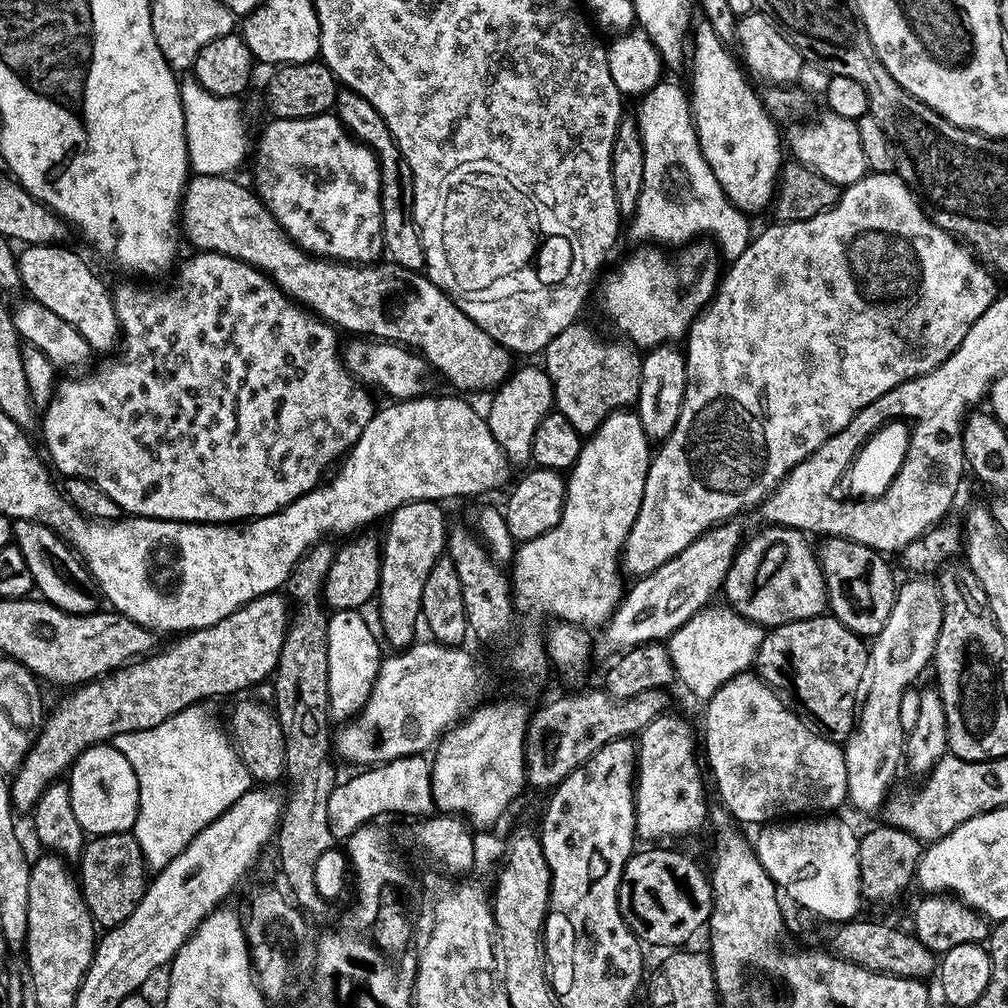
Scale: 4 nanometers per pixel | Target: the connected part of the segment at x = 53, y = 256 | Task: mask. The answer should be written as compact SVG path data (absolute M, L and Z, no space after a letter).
M34 244L23 251L18 256L23 291L28 291L27 295L46 306L46 310L54 310L58 318L70 322L70 326L74 326L74 330L86 338L93 353L111 353L121 339L120 323L112 292L96 277L95 270L78 253L71 252L68 246Z

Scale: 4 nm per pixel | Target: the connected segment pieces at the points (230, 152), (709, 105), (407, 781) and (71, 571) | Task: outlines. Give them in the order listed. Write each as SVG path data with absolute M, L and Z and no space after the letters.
M184 78L179 81L180 85L180 101L182 102L182 110L184 111L184 137L186 138L186 146L188 147L188 163L191 171L198 176L226 176L235 173L235 168L244 160L244 155L249 155L250 144L248 148L248 136L244 133L244 116L240 113L241 101L234 96L215 96L210 94L208 90L203 88L194 78Z
M700 22L695 25L694 35L690 40L692 121L696 127L700 149L710 170L714 170L714 178L718 178L718 186L722 186L726 198L730 198L730 202L737 210L753 214L752 212L760 212L767 204L769 207L775 201L778 195L780 169L785 163L786 152L782 147L782 132L776 129L779 128L777 121L773 120L770 113L764 109L757 89L752 89L753 81L746 75L737 57L735 55L732 57L728 51L730 51L729 45L722 43L708 23Z
M427 755L403 756L397 760L386 760L383 764L360 770L353 780L337 783L330 794L328 803L328 825L333 837L347 838L354 834L363 824L369 823L372 816L380 816L383 812L409 812L412 818L420 818L433 811L432 803L432 765Z
M18 520L12 526L12 540L22 558L26 558L26 566L32 575L35 591L42 592L40 594L43 599L72 616L93 611L92 596L80 581L85 579L86 569L78 559L77 553L52 529L33 520Z

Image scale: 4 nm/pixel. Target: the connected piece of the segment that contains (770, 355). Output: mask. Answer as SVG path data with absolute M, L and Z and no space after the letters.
M895 171L872 172L847 185L840 193L839 202L830 210L802 222L772 222L765 232L757 236L755 233L740 257L727 265L711 304L703 309L686 337L686 394L682 398L682 414L678 414L674 430L651 457L648 476L644 479L642 506L624 543L622 568L627 575L628 572L632 578L650 575L658 566L670 562L670 558L682 554L682 550L686 550L704 532L739 517L743 508L755 509L769 492L774 491L786 473L814 454L814 450L818 450L832 436L838 435L866 406L873 404L891 388L913 380L915 376L926 375L950 358L962 338L966 338L970 326L982 318L986 306L990 306L998 295L993 273L951 232L936 227L931 215L923 212L919 203L921 201L914 195L913 189Z

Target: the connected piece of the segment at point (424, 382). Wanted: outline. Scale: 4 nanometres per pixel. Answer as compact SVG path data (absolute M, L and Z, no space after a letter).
M352 338L342 354L342 363L361 385L385 392L393 401L414 400L429 395L433 373L423 356L401 345L381 342L375 338Z

